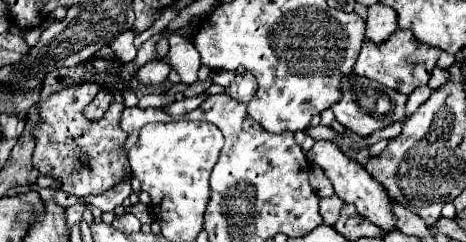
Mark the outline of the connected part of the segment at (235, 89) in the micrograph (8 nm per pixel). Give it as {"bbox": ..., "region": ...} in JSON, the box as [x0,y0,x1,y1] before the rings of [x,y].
{"bbox":[226,73,258,103],"region":[[[240,73],[240,75],[236,75],[236,79],[226,87],[226,93],[228,93],[232,99],[236,99],[236,101],[248,103],[248,101],[254,97],[256,89],[258,89],[256,79],[254,79],[250,73]]]}

